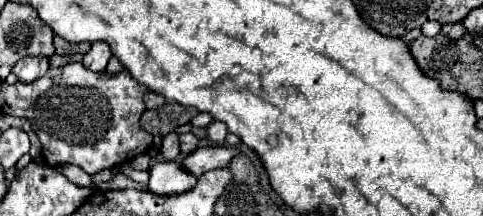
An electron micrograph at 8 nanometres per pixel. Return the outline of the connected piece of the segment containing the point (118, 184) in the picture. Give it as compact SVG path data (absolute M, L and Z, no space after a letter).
M116 174L112 182L106 182L106 184L98 184L100 190L124 190L124 188L136 188L136 190L142 190L144 186L138 184L138 182L132 182L130 178L126 178L124 174Z

